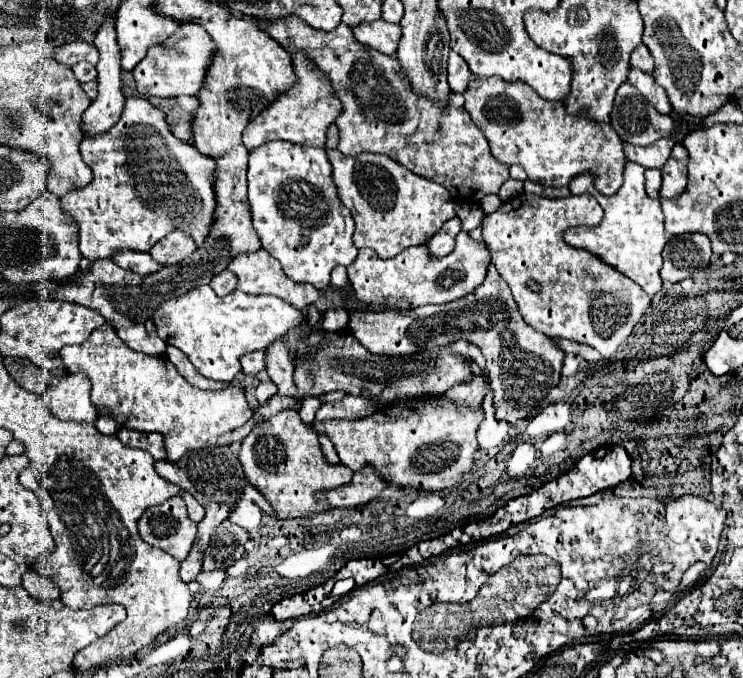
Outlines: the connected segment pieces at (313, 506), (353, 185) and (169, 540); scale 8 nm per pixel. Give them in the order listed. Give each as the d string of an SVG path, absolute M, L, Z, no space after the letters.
M282 410L264 424L258 424L242 440L238 458L248 482L270 500L278 518L296 518L328 510L328 506L314 500L314 492L338 488L352 480L350 468L344 468L344 464L328 464L328 460L324 460L316 430L304 424L296 410Z
M326 150L326 154L332 164L338 198L356 222L356 248L372 248L384 260L394 258L408 246L426 244L446 220L456 216L454 202L444 186L408 172L388 156L370 152L344 156L340 150Z
M176 494L160 506L148 508L138 520L138 532L150 546L184 560L196 538L196 524L188 518L182 496Z

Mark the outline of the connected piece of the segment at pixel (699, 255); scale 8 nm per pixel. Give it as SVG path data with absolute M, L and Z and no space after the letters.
M700 232L674 236L664 248L664 266L660 276L664 282L680 282L690 278L694 270L702 270L710 262L710 240Z

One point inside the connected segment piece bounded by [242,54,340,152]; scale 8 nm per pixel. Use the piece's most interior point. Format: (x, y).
(301, 115)

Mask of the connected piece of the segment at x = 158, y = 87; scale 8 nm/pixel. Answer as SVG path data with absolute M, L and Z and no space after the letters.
M184 22L168 40L150 46L144 60L136 64L136 68L132 70L136 88L142 96L160 96L160 98L176 98L182 94L198 96L200 88L204 88L204 76L214 56L216 56L216 42L208 38L208 32L196 22Z

